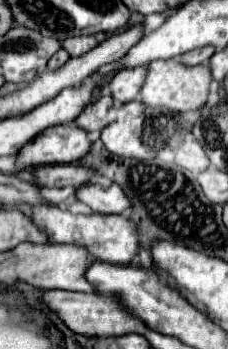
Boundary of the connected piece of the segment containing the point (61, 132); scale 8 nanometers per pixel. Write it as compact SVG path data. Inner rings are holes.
M75 123L57 125L43 131L17 153L17 169L73 163L83 159L89 153L89 149L91 141L85 129L77 127Z

